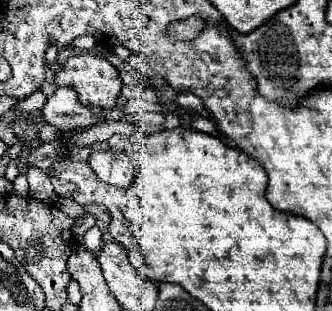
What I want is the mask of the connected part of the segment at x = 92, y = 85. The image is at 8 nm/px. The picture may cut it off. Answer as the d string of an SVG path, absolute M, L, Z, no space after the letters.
M95 55L69 57L61 71L55 73L55 85L73 87L81 105L97 105L101 109L115 109L121 93L117 69L107 59Z

